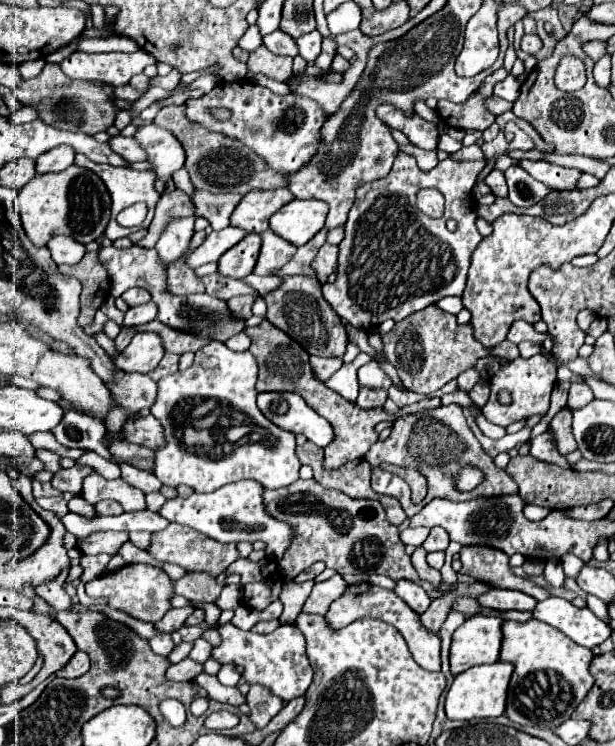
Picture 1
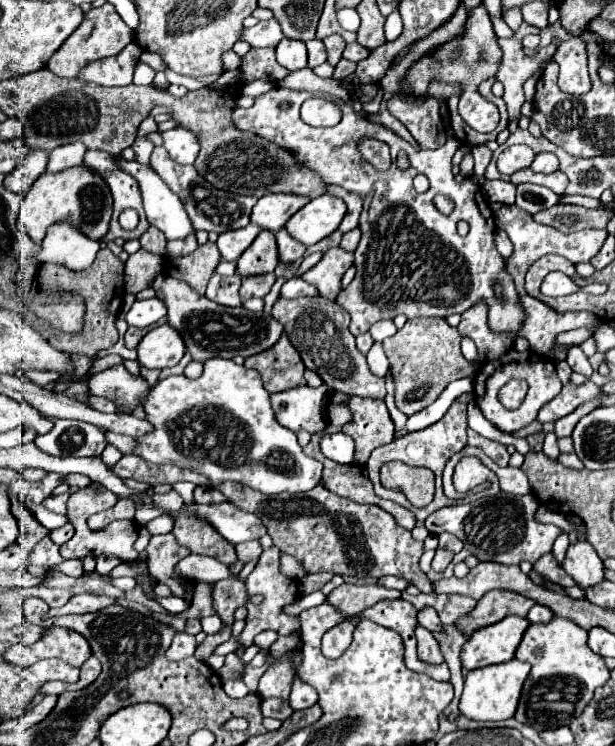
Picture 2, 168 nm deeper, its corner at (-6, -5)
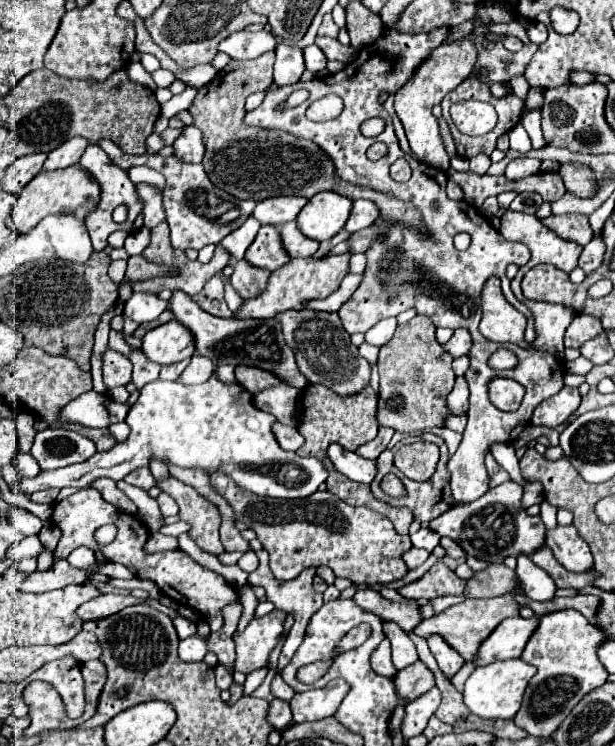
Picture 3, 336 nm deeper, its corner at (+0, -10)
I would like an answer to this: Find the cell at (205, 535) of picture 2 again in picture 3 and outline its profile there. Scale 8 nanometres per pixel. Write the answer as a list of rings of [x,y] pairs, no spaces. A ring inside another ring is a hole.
[[[173,477],[157,481],[157,487],[177,501],[181,519],[189,521],[193,527],[189,531],[189,535],[195,539],[195,543],[203,551],[207,551],[211,555],[219,555],[225,551],[219,541],[221,517],[219,517],[217,507],[209,499],[205,499],[193,487],[181,483],[179,479],[173,479]]]

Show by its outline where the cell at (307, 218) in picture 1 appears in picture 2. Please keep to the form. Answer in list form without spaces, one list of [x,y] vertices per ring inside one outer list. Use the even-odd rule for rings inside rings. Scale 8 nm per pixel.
[[[323,194],[305,204],[295,216],[287,220],[285,230],[305,246],[311,246],[337,230],[345,216],[345,202]]]

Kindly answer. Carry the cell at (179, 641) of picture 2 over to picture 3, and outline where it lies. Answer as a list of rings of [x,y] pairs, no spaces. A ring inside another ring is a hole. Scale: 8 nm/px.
[[[191,635],[179,643],[179,657],[183,661],[203,661],[207,655],[207,637]]]

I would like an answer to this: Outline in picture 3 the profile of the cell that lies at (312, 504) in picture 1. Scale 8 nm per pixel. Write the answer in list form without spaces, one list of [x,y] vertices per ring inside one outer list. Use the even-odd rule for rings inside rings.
[[[213,473],[211,483],[229,501],[237,521],[253,527],[263,549],[269,551],[273,575],[281,581],[291,581],[303,569],[319,565],[331,567],[337,577],[371,587],[377,583],[387,585],[407,573],[401,555],[411,549],[409,535],[399,535],[393,523],[377,511],[351,507],[329,491],[317,491],[299,501],[285,501],[243,493],[233,479],[221,473]]]

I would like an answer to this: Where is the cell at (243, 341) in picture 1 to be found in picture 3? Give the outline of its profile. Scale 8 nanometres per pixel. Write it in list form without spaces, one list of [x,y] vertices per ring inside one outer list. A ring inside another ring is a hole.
[[[217,365],[215,371],[219,379],[225,383],[231,383],[236,381],[235,367],[232,365]]]

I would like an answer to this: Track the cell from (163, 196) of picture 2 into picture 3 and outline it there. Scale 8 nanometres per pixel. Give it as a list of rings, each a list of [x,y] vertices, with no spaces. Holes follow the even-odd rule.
[[[137,185],[137,191],[139,191],[139,197],[143,199],[145,207],[143,207],[143,213],[145,213],[145,227],[153,229],[155,225],[159,225],[163,219],[165,219],[165,211],[163,211],[163,197],[157,189],[153,189],[151,185]]]

